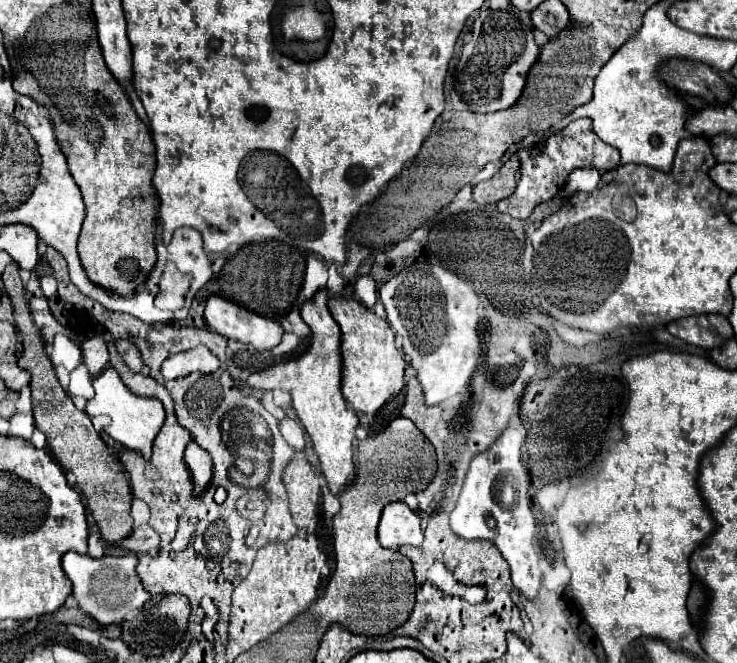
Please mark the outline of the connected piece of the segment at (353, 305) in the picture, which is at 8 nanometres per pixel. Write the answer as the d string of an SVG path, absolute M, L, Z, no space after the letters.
M332 296L328 308L342 330L342 394L346 402L360 412L376 412L386 400L396 396L404 388L406 358L394 344L394 332L384 318L378 318L374 310L362 302L344 296Z

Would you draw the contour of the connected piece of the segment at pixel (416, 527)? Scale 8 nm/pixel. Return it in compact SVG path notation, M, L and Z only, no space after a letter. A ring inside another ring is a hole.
M404 502L386 504L378 526L378 540L384 548L390 550L398 550L404 544L420 546L424 540L420 516L410 510Z

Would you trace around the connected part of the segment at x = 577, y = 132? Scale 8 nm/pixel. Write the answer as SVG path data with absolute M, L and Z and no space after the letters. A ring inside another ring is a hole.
M580 118L580 120L570 122L570 126L566 126L562 132L554 134L552 138L548 138L542 146L526 148L524 152L518 152L518 156L520 156L518 186L512 196L498 202L500 212L510 214L512 218L518 218L518 220L526 220L538 204L552 200L558 194L558 190L564 186L564 182L572 170L590 166L590 168L598 168L600 172L604 172L604 170L612 170L620 164L618 150L614 146L602 142L594 134L590 118Z

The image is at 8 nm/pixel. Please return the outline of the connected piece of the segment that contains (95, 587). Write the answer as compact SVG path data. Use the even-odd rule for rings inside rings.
M70 550L62 556L62 568L72 582L72 594L78 600L78 606L102 626L120 624L128 612L142 608L150 600L150 594L144 590L136 574L136 564L138 558L134 554L90 558L88 554L76 554Z

